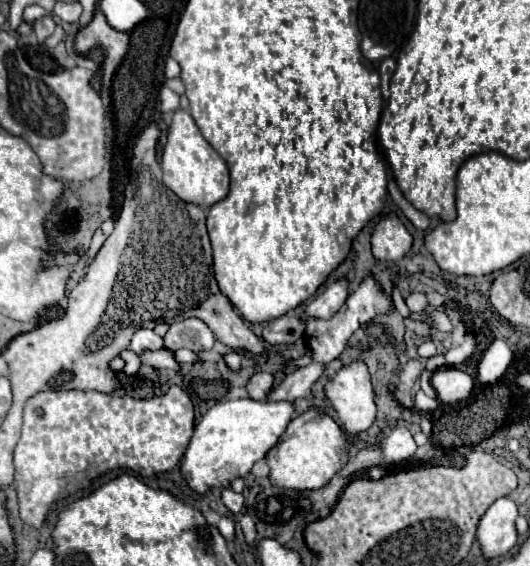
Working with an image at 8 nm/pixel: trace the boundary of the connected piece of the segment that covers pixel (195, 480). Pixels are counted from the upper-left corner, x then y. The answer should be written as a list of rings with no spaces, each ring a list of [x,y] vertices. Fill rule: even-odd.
[[[250,398],[224,400],[214,404],[200,422],[194,426],[194,434],[186,444],[180,474],[184,482],[198,494],[210,488],[226,488],[232,480],[244,478],[256,460],[278,442],[292,418],[292,402],[256,402]]]

